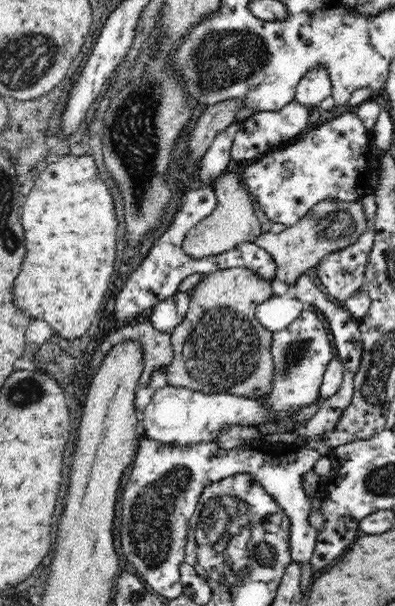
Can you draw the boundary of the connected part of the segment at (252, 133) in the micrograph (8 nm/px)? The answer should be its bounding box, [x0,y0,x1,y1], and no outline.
[231,101,310,161]

